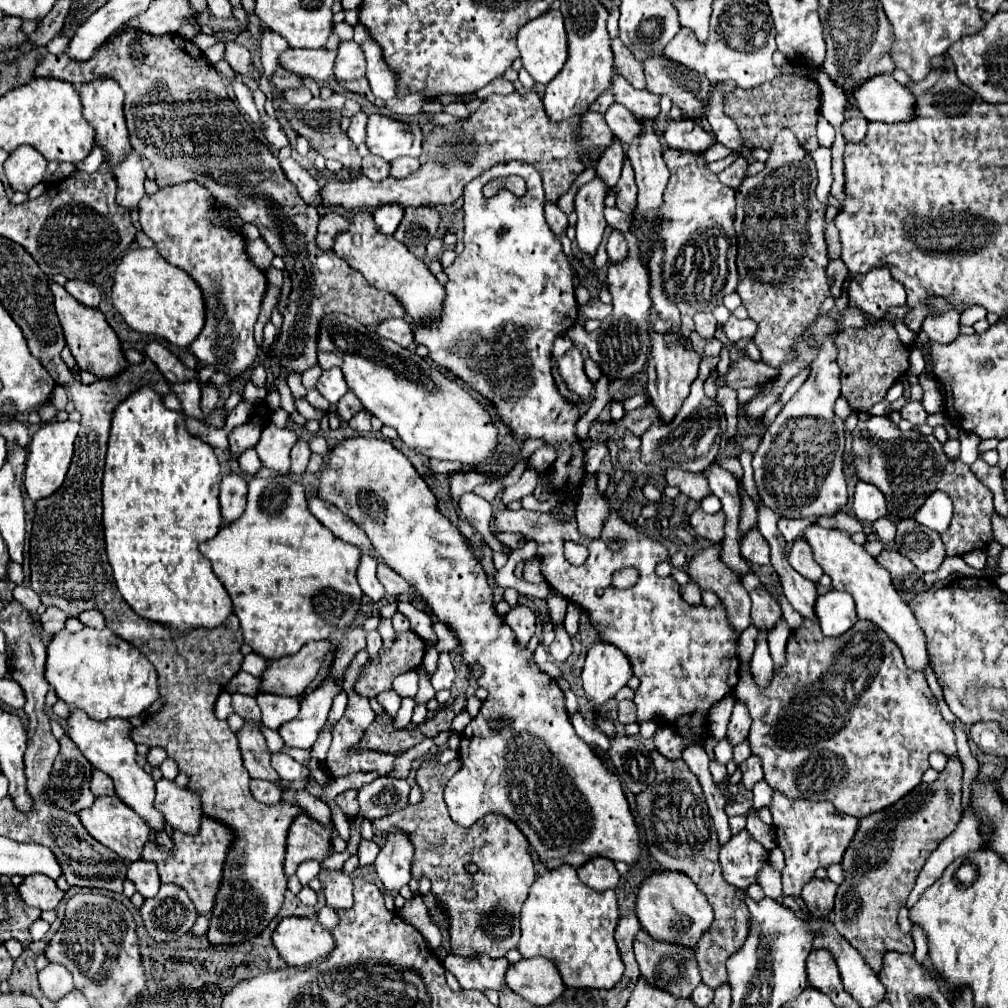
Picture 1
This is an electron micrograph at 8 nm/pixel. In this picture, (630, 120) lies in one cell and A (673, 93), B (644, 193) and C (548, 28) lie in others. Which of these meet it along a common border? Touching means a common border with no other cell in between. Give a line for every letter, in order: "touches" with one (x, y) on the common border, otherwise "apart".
A: apart
B: touches (641, 131)
C: apart

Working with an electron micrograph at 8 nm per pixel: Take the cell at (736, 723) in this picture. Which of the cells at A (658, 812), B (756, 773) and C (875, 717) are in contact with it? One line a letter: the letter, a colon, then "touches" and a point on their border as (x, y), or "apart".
A: apart
B: apart
C: touches (748, 714)

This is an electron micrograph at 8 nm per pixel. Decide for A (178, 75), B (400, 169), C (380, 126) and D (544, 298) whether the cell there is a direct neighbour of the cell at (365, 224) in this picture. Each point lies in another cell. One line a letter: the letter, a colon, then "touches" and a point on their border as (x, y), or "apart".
A: touches (369, 282)
B: apart
C: apart
D: touches (440, 309)

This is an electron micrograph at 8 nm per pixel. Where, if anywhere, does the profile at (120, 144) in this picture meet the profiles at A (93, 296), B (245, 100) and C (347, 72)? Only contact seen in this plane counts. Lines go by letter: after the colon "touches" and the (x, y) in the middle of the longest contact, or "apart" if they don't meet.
A: apart
B: apart
C: apart

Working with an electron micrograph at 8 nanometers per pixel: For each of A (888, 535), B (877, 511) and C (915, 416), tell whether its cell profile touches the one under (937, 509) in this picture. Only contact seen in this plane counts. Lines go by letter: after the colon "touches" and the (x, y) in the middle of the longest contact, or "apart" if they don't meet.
A: apart
B: apart
C: apart

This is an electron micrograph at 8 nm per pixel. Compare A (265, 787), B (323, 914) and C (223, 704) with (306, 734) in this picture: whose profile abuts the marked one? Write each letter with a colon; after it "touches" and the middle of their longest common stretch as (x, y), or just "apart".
A: apart
B: apart
C: apart

